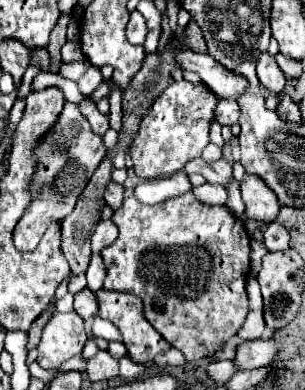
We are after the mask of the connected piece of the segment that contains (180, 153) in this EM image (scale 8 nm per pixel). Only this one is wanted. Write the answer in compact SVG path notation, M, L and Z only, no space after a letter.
M171 82L151 104L139 130L131 142L129 156L133 160L133 170L139 178L161 178L175 174L189 160L199 158L203 148L209 144L209 124L213 120L213 108L217 98L203 88L203 84L191 82Z

